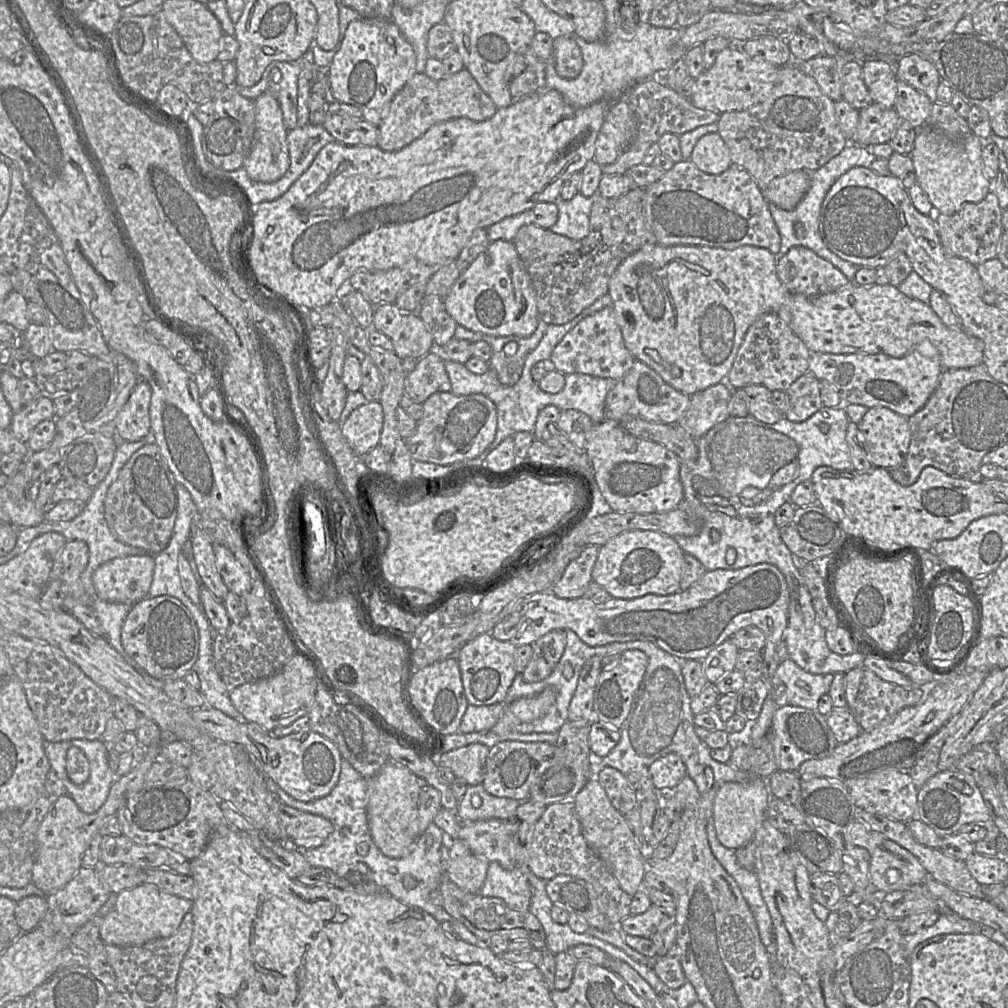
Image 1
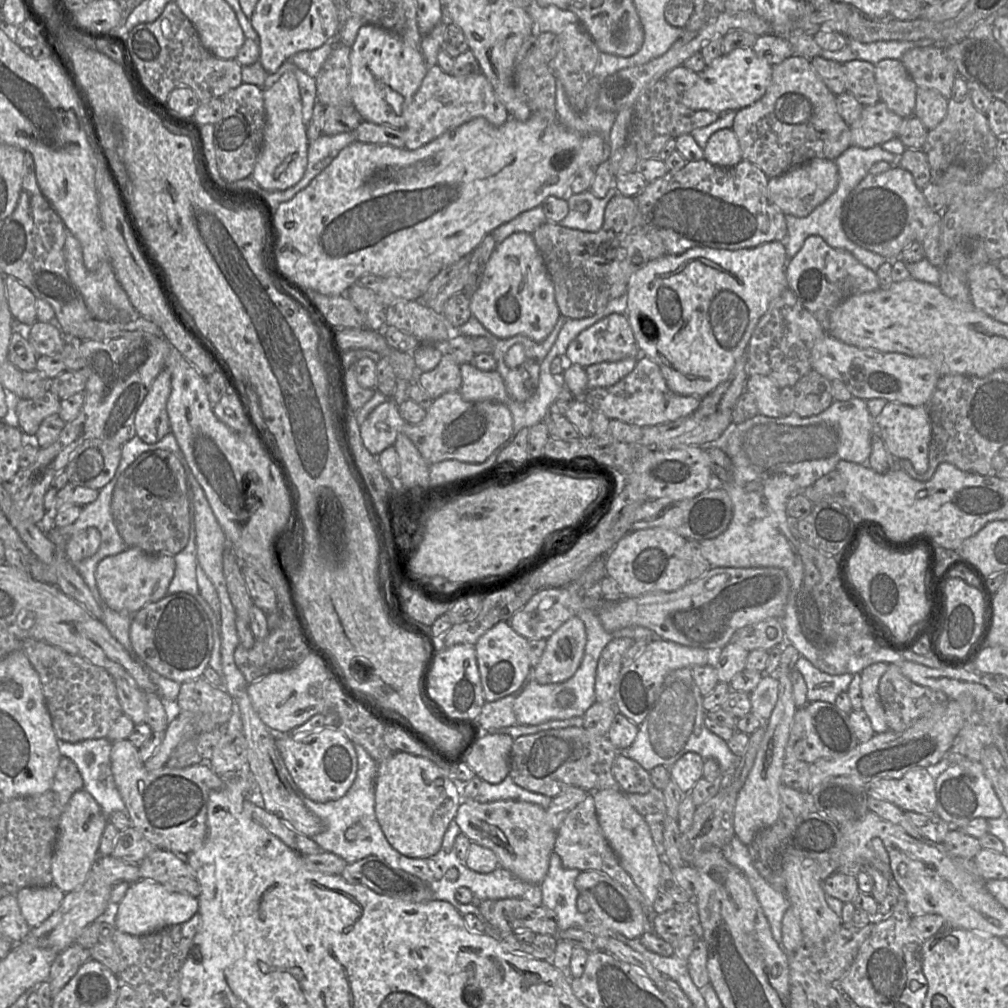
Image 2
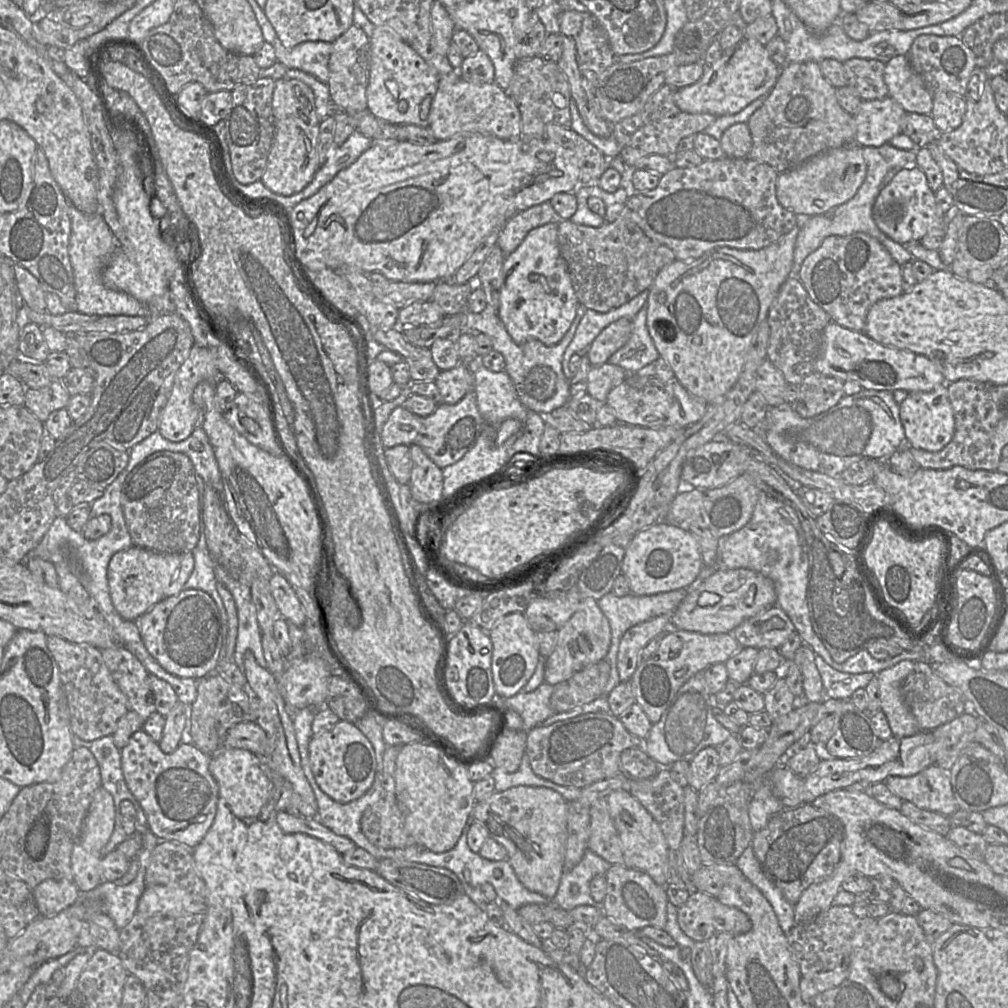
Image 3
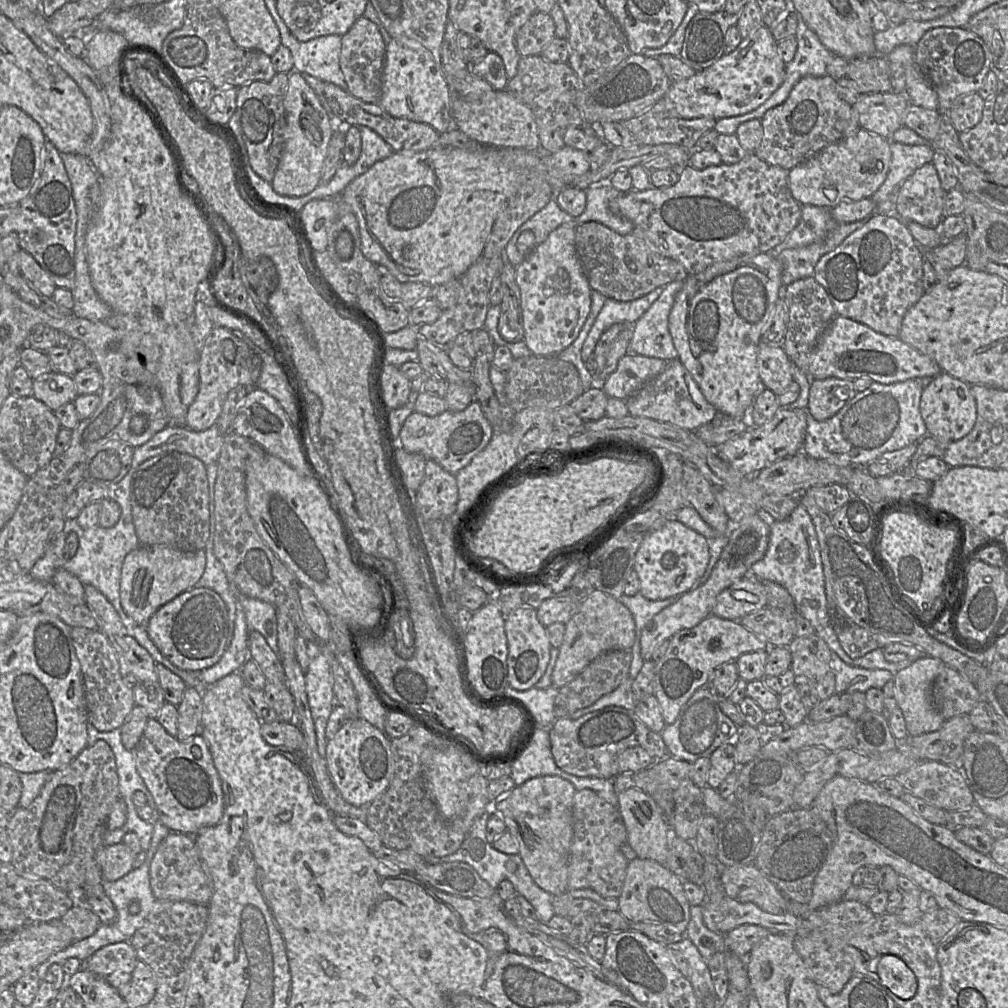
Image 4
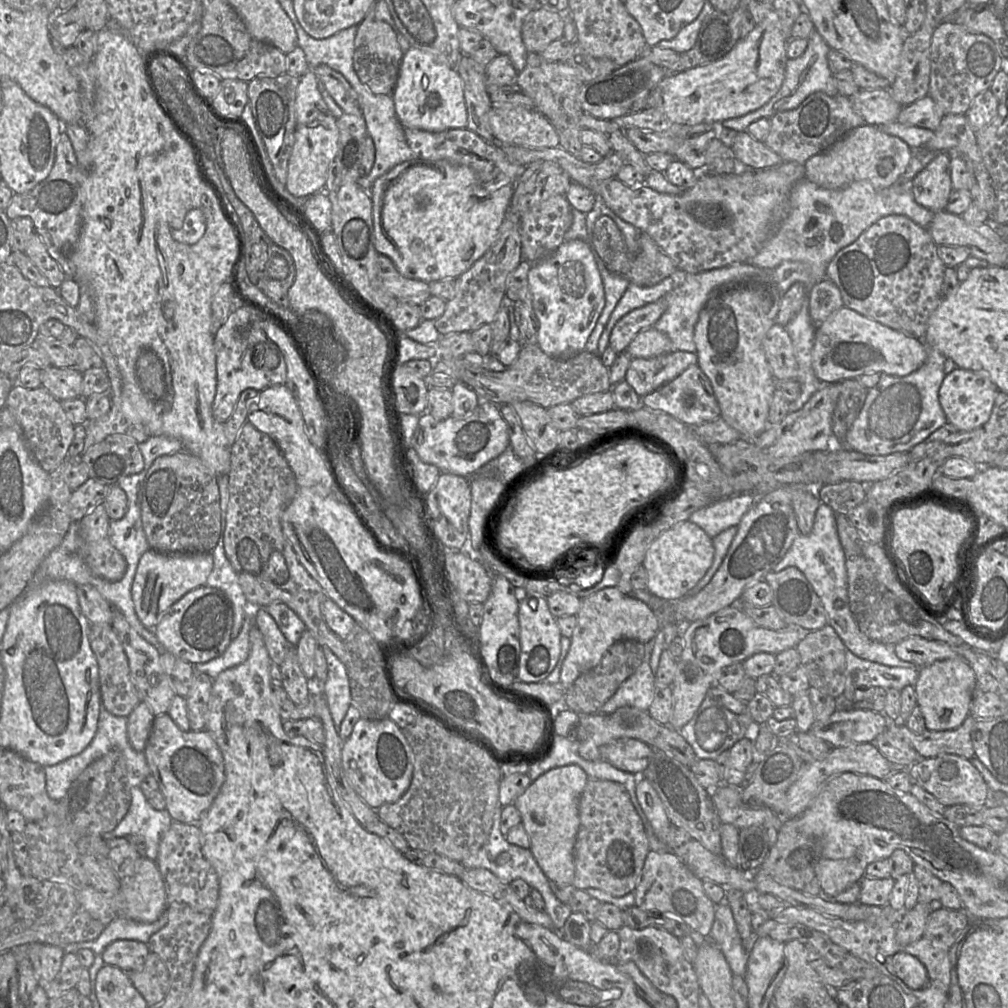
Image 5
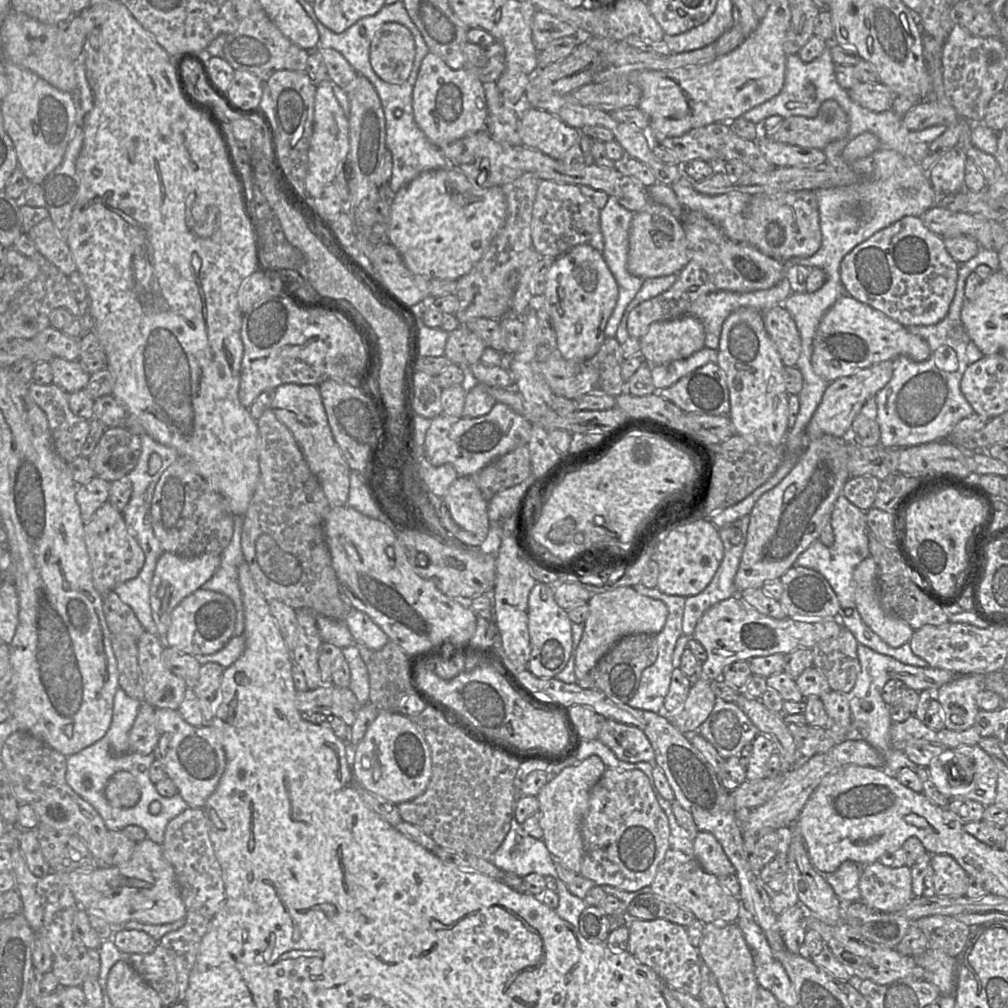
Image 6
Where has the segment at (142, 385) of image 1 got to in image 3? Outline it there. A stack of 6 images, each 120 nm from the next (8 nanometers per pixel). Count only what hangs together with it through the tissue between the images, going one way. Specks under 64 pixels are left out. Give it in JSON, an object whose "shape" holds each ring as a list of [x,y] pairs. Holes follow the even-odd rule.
{"shape":[[[194,345],[189,357],[177,371],[172,390],[163,410],[158,432],[166,439],[178,442],[188,438],[203,420],[203,412],[192,399],[194,389],[202,381],[213,384],[221,381],[222,375],[216,365],[214,354],[209,348]]]}

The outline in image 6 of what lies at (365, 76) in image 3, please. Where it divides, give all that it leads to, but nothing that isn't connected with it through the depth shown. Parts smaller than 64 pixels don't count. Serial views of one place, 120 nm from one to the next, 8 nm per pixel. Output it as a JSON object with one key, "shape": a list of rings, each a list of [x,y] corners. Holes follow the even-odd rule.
{"shape":[[[396,22],[382,24],[375,32],[369,54],[375,74],[389,84],[402,84],[409,78],[415,59],[411,32]]]}

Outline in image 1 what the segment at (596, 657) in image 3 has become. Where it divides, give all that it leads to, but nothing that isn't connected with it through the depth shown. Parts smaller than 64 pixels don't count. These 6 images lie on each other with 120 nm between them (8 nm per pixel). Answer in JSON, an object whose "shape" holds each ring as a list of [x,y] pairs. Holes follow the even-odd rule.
{"shape":[[[554,630],[530,644],[532,657],[522,673],[526,682],[533,683],[547,678],[562,657],[566,646],[565,630]]]}

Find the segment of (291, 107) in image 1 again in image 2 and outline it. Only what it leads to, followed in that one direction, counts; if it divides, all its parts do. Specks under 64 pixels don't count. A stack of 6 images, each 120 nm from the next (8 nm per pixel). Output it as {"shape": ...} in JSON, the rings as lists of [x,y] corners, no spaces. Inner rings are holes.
{"shape":[[[286,60],[277,71],[269,75],[262,88],[270,88],[279,78],[286,72],[293,73],[296,77],[299,85],[299,91],[302,102],[303,120],[308,123],[311,119],[313,108],[317,101],[317,89],[315,78],[308,76],[305,72],[299,69],[297,66]]]}

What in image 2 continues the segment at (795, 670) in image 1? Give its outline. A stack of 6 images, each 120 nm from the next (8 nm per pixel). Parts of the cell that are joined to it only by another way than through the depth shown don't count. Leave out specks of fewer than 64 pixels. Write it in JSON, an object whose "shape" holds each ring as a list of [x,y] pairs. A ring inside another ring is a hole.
{"shape":[[[804,657],[797,660],[795,669],[803,675],[806,682],[808,703],[817,701],[834,703],[839,694],[846,692],[854,677],[852,674],[827,674]]]}

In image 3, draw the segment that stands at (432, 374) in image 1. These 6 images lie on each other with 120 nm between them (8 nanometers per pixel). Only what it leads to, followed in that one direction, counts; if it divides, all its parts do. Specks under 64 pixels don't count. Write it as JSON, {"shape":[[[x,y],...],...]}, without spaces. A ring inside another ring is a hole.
{"shape":[[[462,363],[450,370],[440,371],[434,382],[445,404],[456,404],[474,390],[474,376],[469,367]]]}

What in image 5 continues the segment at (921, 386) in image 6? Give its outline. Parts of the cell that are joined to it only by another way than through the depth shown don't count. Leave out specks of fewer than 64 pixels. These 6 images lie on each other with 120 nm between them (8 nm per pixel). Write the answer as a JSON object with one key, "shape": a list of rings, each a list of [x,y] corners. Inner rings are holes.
{"shape":[[[927,357],[925,363],[917,371],[907,376],[898,377],[880,374],[878,384],[868,389],[865,403],[845,437],[840,441],[839,447],[875,456],[885,456],[897,452],[908,453],[914,446],[923,442],[947,423],[946,416],[939,403],[939,389],[948,373],[950,372],[941,369],[936,363],[930,363]]]}

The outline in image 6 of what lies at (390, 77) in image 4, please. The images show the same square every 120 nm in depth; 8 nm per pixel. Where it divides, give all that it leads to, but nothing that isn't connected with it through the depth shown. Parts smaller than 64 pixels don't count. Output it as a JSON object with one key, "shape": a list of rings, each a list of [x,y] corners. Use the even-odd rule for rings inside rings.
{"shape":[[[428,53],[422,60],[412,91],[412,111],[416,124],[436,147],[447,145],[467,135],[483,131],[487,104],[483,83],[465,69],[453,70],[437,55]]]}

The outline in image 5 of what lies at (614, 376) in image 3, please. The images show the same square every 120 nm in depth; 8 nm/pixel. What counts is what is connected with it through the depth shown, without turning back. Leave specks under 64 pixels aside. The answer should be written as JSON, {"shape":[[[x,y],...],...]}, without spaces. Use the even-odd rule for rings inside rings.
{"shape":[[[676,351],[653,358],[634,358],[624,380],[643,397],[675,379],[696,363],[696,353],[687,351]]]}

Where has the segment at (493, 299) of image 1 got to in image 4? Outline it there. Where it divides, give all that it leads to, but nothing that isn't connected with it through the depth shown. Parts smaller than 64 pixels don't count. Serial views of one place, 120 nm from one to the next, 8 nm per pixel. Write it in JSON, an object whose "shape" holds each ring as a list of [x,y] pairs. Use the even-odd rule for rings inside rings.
{"shape":[[[575,221],[553,230],[515,268],[520,289],[524,339],[536,356],[557,356],[578,337],[590,309],[592,289],[582,273],[575,249]]]}

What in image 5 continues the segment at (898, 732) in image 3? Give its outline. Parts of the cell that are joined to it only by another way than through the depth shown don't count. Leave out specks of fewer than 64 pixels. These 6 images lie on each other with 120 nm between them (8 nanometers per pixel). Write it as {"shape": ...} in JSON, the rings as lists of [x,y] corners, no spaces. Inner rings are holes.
{"shape":[[[961,657],[936,661],[919,667],[919,674],[913,686],[926,730],[947,731],[958,728],[970,714],[970,705],[976,685],[975,673]]]}

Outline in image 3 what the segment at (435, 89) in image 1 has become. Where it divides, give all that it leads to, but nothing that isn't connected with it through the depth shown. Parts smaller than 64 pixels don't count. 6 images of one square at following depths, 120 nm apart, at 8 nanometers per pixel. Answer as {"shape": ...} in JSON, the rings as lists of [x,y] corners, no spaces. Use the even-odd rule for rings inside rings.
{"shape":[[[461,77],[457,81],[439,79],[427,118],[427,128],[437,140],[446,140],[465,133],[517,140],[522,136],[521,125],[520,110],[505,90],[495,83],[472,83]]]}

